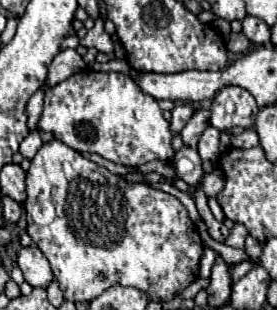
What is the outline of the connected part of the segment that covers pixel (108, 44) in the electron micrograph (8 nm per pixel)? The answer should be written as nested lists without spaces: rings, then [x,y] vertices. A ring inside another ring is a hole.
[[[95,19],[95,27],[91,31],[87,31],[87,35],[85,35],[85,47],[97,47],[97,51],[103,51],[107,55],[113,53],[113,41],[105,33],[101,19]]]

